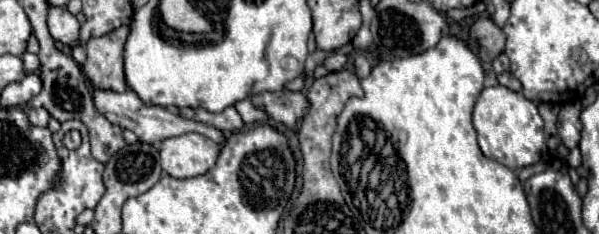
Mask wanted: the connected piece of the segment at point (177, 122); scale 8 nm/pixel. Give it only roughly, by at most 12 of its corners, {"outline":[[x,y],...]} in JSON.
{"outline":[[95,89],[93,101],[111,123],[143,143],[201,133],[223,143],[223,133],[145,105],[137,93]]}

